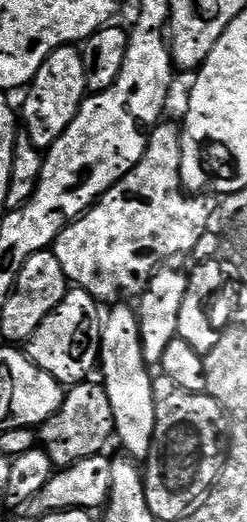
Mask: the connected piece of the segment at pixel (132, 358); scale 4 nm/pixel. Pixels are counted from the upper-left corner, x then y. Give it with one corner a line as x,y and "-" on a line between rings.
128,303
111,306
112,314
107,314
100,330
100,360
98,373
101,373
104,390
110,395
110,409
114,411
115,440
125,454
133,459
147,459
154,443
153,370
146,363
142,351
140,319
135,308

